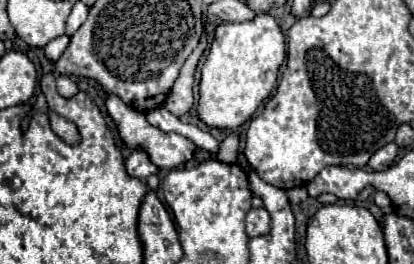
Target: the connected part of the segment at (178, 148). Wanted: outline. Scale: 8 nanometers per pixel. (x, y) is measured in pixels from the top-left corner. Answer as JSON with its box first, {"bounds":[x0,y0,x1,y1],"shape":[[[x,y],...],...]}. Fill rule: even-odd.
{"bounds":[106,93,196,169],"shape":[[[106,93],[106,109],[108,109],[110,117],[116,121],[122,141],[124,141],[128,147],[142,147],[142,149],[150,155],[150,161],[152,161],[154,165],[158,165],[158,167],[162,167],[162,169],[176,169],[178,165],[194,159],[196,145],[194,145],[188,137],[182,137],[182,135],[178,135],[178,133],[164,133],[164,131],[152,127],[152,125],[146,121],[146,115],[134,111],[130,105],[126,105],[124,101],[120,101],[120,97],[116,97],[114,93]]]}

